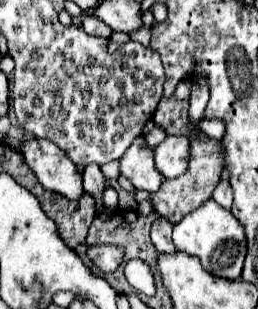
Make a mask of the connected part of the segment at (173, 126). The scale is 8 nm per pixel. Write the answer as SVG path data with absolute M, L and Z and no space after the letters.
M174 96L162 98L158 104L158 110L154 114L154 122L162 126L168 134L182 134L188 136L188 100L180 102Z

